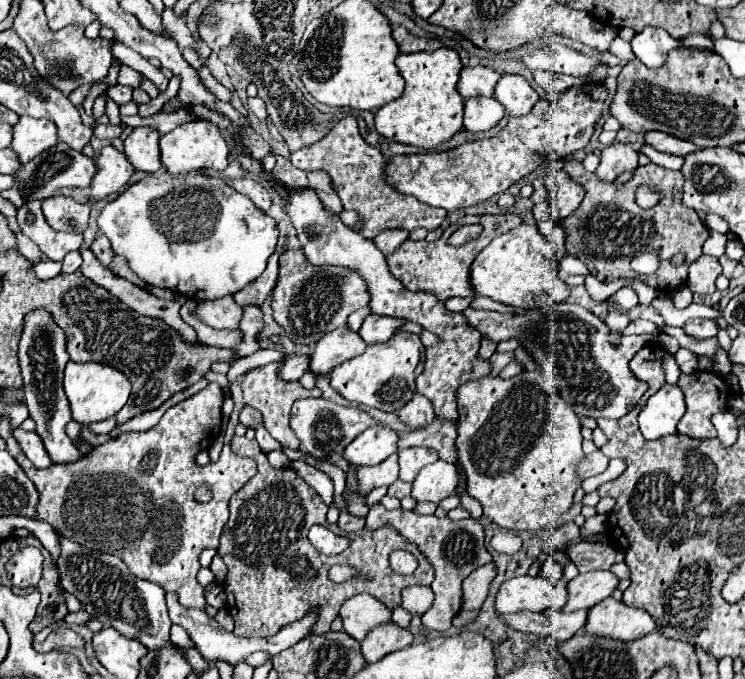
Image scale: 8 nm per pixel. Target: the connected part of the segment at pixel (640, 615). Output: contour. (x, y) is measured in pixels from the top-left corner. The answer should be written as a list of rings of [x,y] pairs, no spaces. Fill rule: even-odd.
[[[608,597],[606,601],[600,601],[590,609],[584,631],[588,635],[628,643],[656,631],[656,623],[646,611],[628,607],[622,601]]]

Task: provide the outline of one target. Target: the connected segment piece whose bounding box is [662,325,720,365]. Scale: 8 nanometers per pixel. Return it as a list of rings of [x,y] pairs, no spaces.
[[[664,325],[662,331],[668,333],[668,335],[672,335],[672,337],[676,337],[678,343],[680,343],[680,347],[684,347],[684,349],[696,353],[696,355],[706,355],[706,357],[712,361],[712,365],[716,363],[716,351],[720,349],[720,341],[718,341],[718,337],[696,339],[696,337],[686,335],[680,327],[668,327],[668,325]]]

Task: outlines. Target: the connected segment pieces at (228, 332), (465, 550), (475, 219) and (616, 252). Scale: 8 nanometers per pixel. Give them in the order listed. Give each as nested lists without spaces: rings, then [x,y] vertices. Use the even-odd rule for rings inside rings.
[[[186,301],[180,309],[182,313],[182,319],[194,327],[198,339],[202,339],[202,343],[206,341],[208,345],[214,345],[214,347],[238,347],[244,339],[242,331],[240,329],[212,329],[208,325],[204,325],[202,321],[198,321],[196,317],[192,317],[192,301]]]
[[[374,503],[368,509],[366,527],[378,529],[382,523],[390,523],[398,533],[402,533],[408,541],[416,543],[418,549],[428,557],[428,561],[436,569],[436,577],[432,581],[434,591],[434,603],[432,607],[422,615],[422,627],[428,631],[448,631],[452,627],[452,619],[462,607],[462,581],[476,569],[488,565],[492,561],[490,553],[484,547],[484,531],[482,525],[468,517],[464,521],[452,521],[448,517],[436,517],[436,515],[418,515],[414,511],[386,511],[382,503]]]
[[[500,213],[500,215],[464,215],[456,223],[452,223],[438,241],[428,243],[428,241],[412,241],[406,239],[390,257],[386,257],[390,273],[404,283],[406,289],[410,291],[434,291],[442,301],[448,297],[474,297],[474,289],[470,283],[470,265],[476,259],[476,255],[498,235],[518,227],[522,223],[522,217],[518,213]],[[470,223],[480,223],[484,227],[482,235],[474,239],[472,243],[466,243],[462,247],[452,247],[448,245],[448,237],[460,227],[460,225],[470,225]]]
[[[566,161],[564,171],[570,173],[570,177],[574,177],[574,181],[578,181],[586,189],[586,197],[580,203],[580,207],[568,219],[562,221],[562,227],[566,231],[566,245],[570,253],[586,261],[586,267],[590,269],[592,275],[596,275],[600,281],[632,277],[634,275],[634,271],[630,269],[632,257],[648,253],[652,249],[660,249],[662,261],[660,269],[648,277],[648,283],[666,293],[672,293],[676,287],[686,283],[688,267],[702,255],[702,245],[710,237],[710,231],[696,211],[690,211],[680,203],[682,197],[680,171],[670,171],[656,163],[648,163],[646,167],[638,167],[632,173],[632,179],[620,187],[598,181],[596,175],[584,171],[582,163],[578,161]],[[640,185],[658,189],[660,201],[654,207],[642,209],[636,205],[636,191]],[[678,253],[686,255],[686,261],[682,265],[672,263],[672,257]]]

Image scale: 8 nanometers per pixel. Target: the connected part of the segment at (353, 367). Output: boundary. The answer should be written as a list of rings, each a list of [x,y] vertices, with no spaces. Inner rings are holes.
[[[398,331],[384,343],[368,345],[366,351],[338,365],[330,375],[330,385],[348,401],[376,407],[382,411],[398,411],[416,393],[416,367],[424,355],[424,345],[418,335]]]

